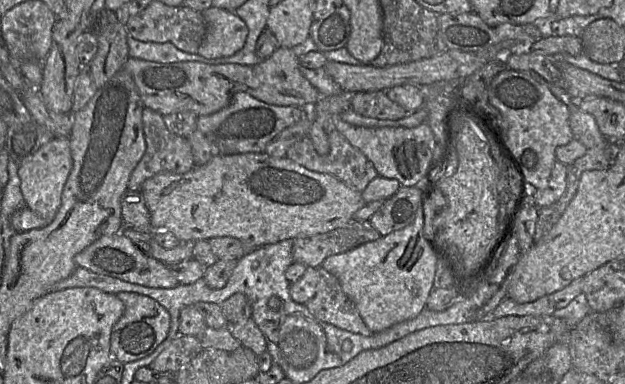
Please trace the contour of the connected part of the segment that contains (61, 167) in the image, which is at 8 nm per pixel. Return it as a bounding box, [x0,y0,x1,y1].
[19,137,73,222]

